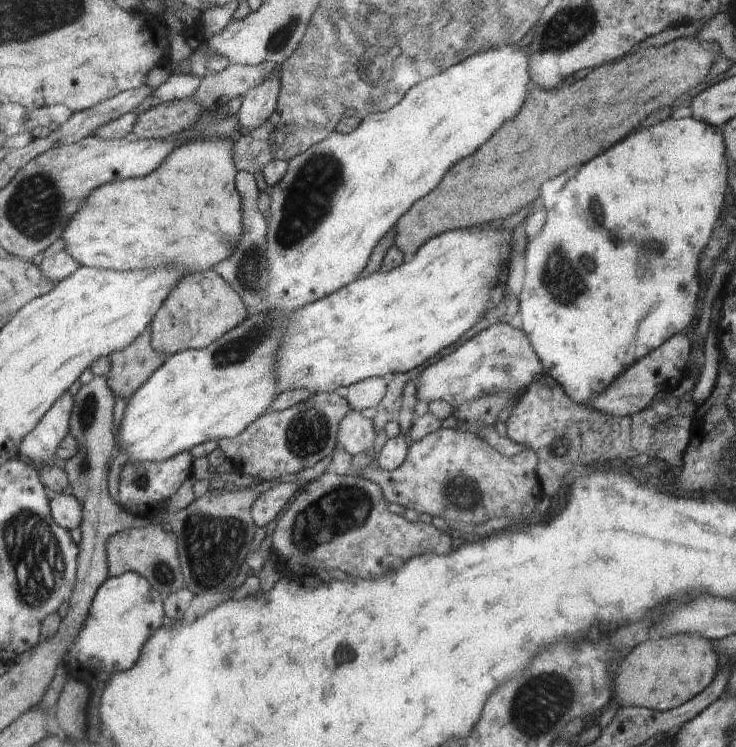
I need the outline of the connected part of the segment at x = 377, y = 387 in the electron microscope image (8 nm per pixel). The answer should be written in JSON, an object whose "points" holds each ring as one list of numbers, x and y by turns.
{"points":[[373,377,354,383,348,387,346,398,350,401,353,410,376,408,386,392,386,382,383,378]]}

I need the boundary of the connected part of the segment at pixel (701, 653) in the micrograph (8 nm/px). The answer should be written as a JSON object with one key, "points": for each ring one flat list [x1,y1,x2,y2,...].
{"points":[[691,633,680,634,680,654,678,654,678,635,653,636,651,640,636,645,621,660,613,682,613,696,620,708,626,706,626,708,642,707,669,711,680,707,682,703,694,698,710,685,718,668,718,658,714,654,711,639]]}

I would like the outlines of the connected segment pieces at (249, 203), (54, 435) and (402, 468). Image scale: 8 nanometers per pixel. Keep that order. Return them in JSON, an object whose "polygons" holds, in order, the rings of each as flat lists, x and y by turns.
{"polygons":[[[237,172,237,189,241,193,242,208,244,209,244,216,242,222,245,224,245,232,242,234,240,243,234,255,226,260,222,260,214,267,214,272,217,272,230,286,241,296,245,301,246,308,260,308,263,306,264,301,264,286,270,282,270,270,268,270,268,260,265,258,266,234,268,234,267,220,260,212,258,206,258,194,260,191,253,174,249,172]],[[68,393,61,398,46,414,38,428,26,436,21,448,22,457,51,465,61,464,58,450,62,448,62,442,70,436,72,410,75,406,75,396,72,394]],[[442,427,424,436,422,440,409,442,406,458,397,469,390,471,369,465,350,473,364,476,366,480,378,484,390,504,394,502,404,508,412,508,420,514,426,512,430,516,438,516,448,524,482,524,494,516,519,516,523,519,536,510,536,502,540,498,536,464,538,458,528,448,518,452,516,456,507,457,473,432]]]}

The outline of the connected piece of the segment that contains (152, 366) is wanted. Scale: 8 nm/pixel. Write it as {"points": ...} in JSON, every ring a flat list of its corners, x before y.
{"points":[[150,327,142,332,142,336,122,352,112,354,112,370,109,384,117,397,132,400,136,392,166,362,167,354,158,352,152,345]]}

